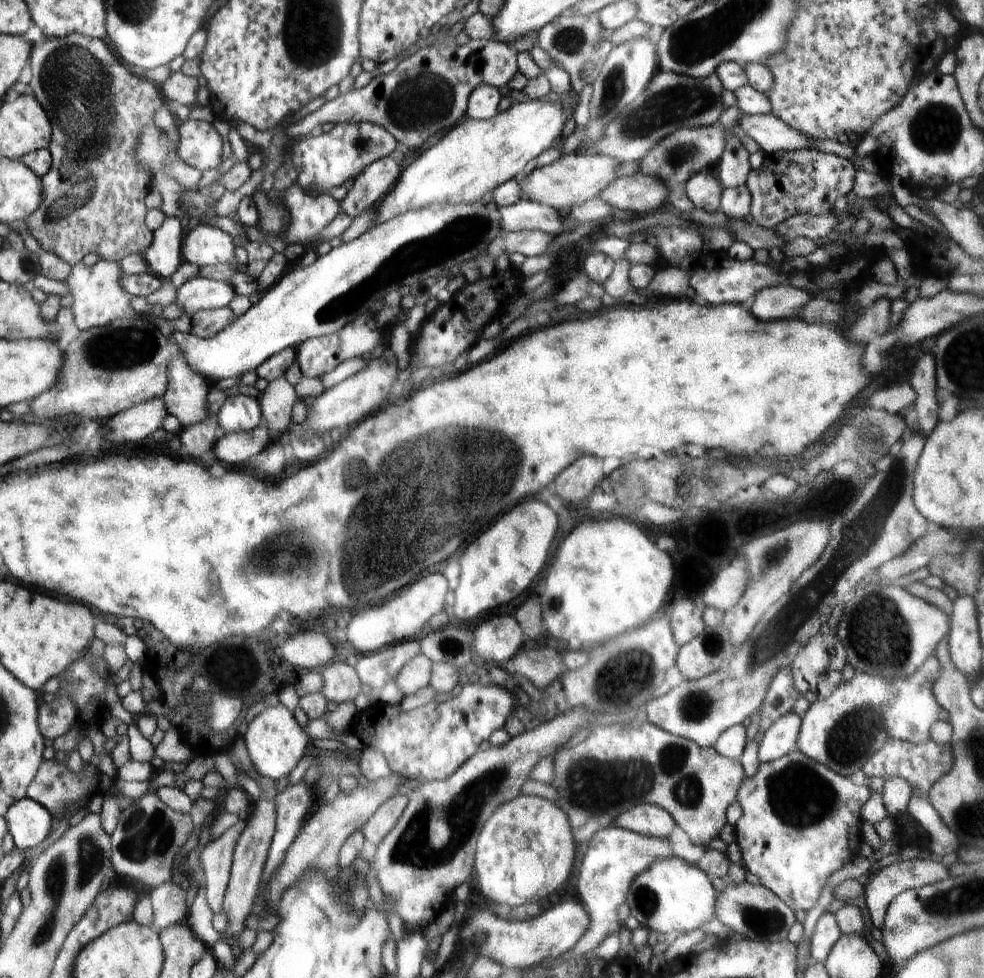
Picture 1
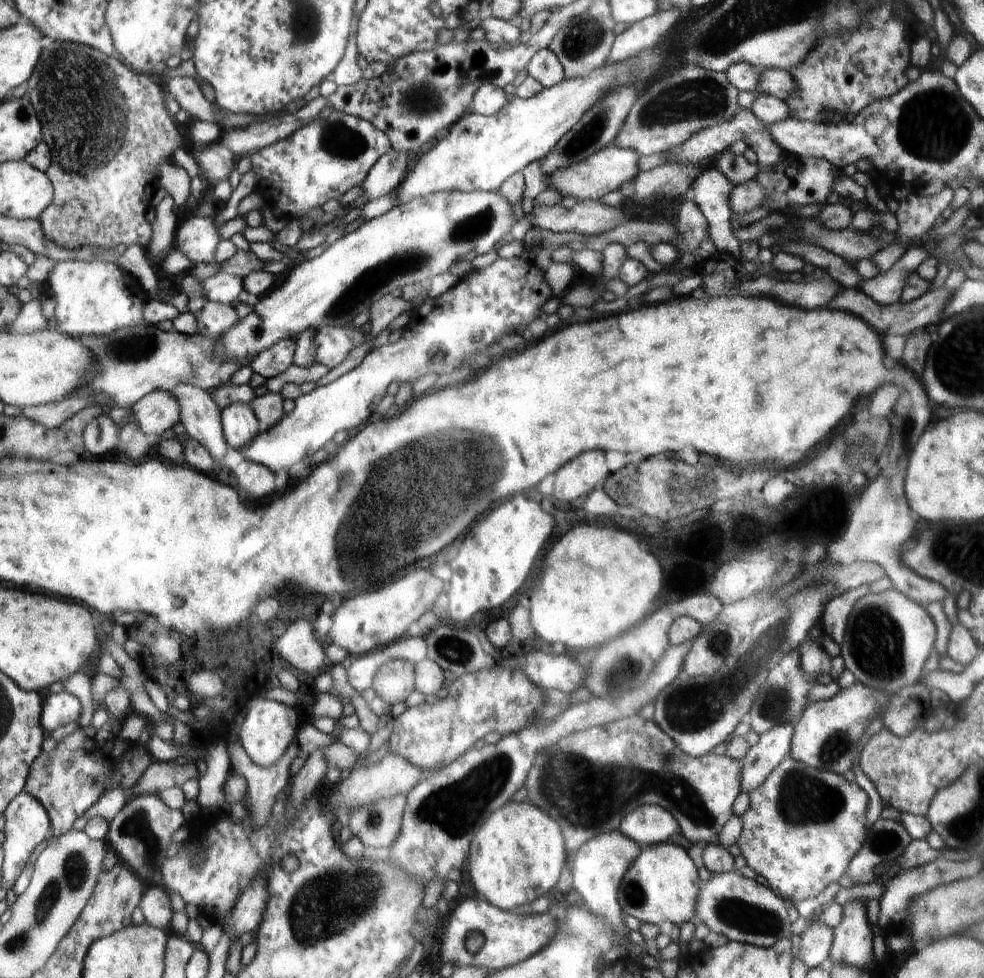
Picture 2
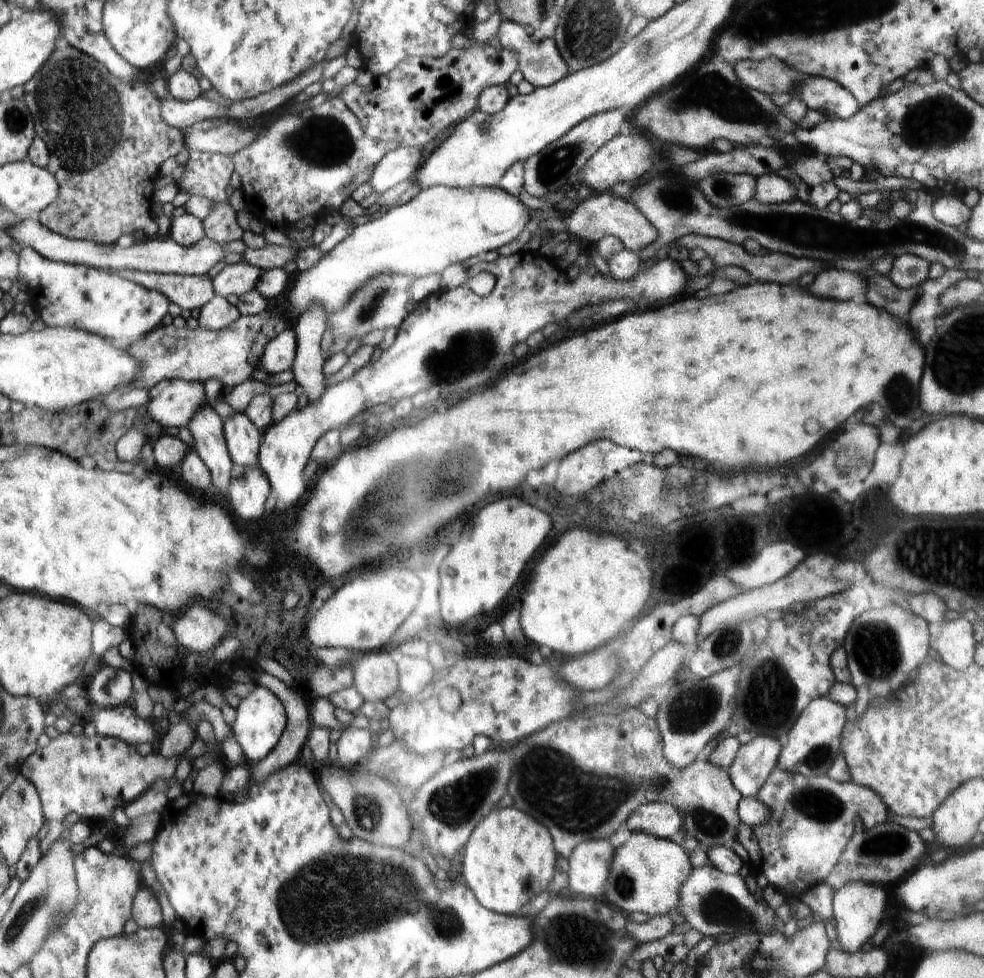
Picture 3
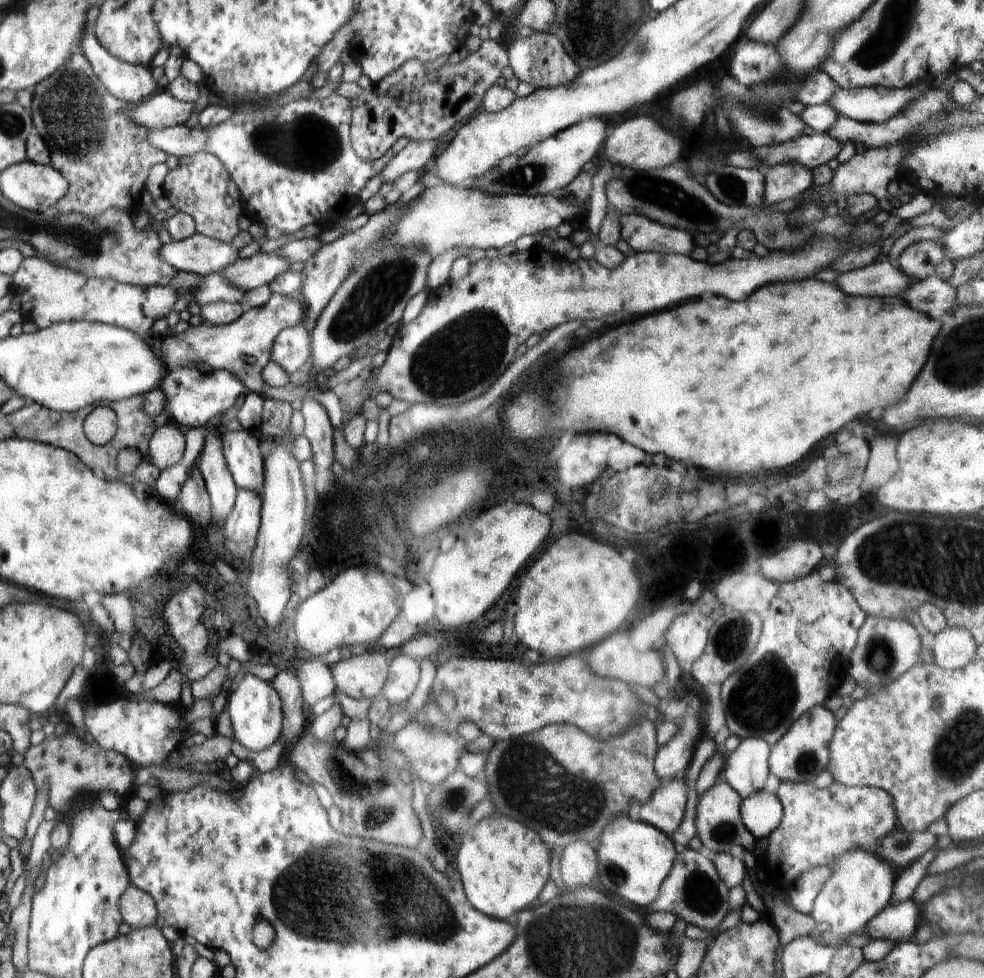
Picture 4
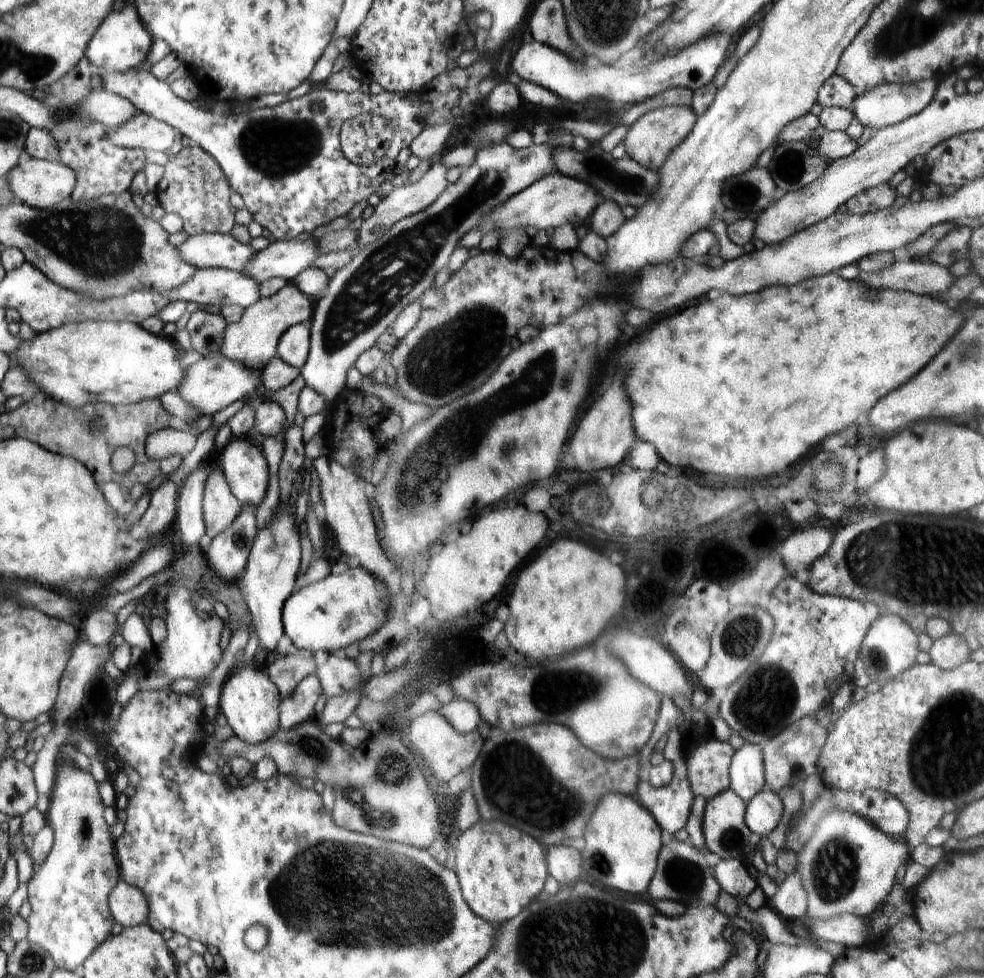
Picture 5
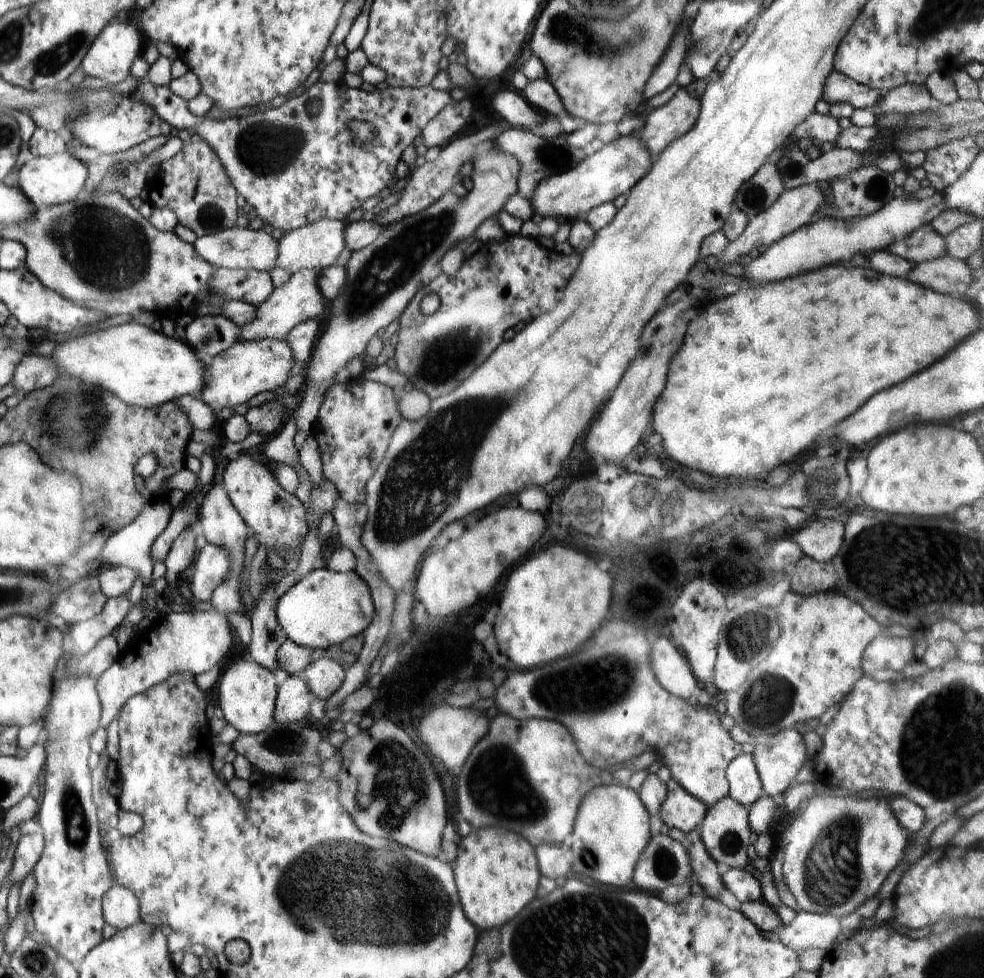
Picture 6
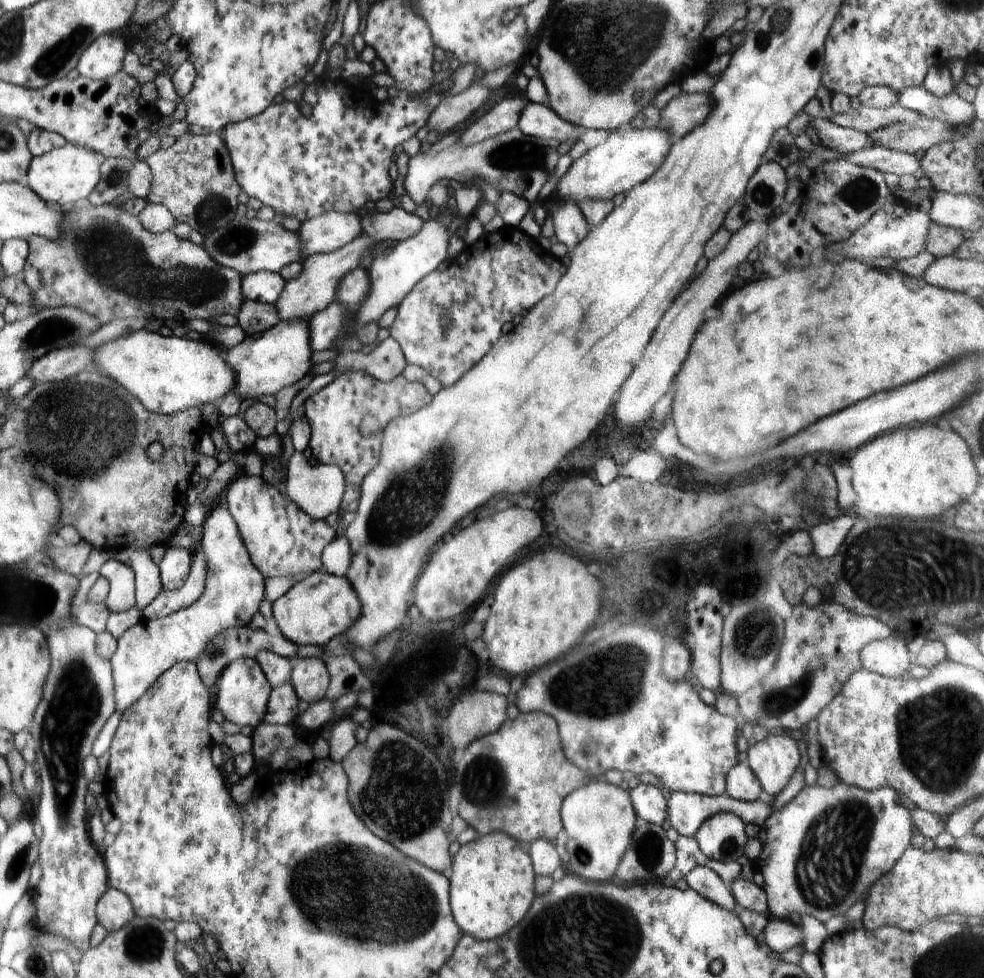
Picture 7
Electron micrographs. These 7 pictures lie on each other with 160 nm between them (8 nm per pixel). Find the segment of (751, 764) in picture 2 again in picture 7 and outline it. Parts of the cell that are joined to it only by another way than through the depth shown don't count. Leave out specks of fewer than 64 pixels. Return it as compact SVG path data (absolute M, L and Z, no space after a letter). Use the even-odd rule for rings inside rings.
M737 761L728 771L726 778L726 794L728 794L728 796L737 801L754 802L759 800L763 788L746 761Z

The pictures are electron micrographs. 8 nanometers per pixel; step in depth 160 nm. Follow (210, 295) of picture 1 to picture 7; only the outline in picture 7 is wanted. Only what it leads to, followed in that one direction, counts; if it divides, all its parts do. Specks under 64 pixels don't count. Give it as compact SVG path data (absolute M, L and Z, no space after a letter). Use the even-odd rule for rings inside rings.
M328 211L301 222L297 230L301 246L300 262L306 257L331 253L352 242L361 234L360 216L354 213Z

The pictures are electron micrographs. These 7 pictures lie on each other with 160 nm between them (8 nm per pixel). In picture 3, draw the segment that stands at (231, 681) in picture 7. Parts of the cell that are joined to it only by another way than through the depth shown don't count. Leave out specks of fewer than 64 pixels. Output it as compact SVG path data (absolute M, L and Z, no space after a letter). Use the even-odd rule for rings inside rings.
M257 684L254 692L241 700L236 709L236 720L231 726L234 736L243 750L245 762L255 764L268 756L268 753L272 752L272 749L278 744L286 723L287 716L280 699L266 687Z

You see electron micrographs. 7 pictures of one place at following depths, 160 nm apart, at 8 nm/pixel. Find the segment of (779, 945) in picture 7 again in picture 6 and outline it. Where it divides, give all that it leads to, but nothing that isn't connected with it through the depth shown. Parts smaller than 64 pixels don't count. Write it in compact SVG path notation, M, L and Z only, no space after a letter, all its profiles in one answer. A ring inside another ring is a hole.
M808 911L797 912L788 925L782 925L775 937L796 952L806 949L830 949L841 932L840 917Z

